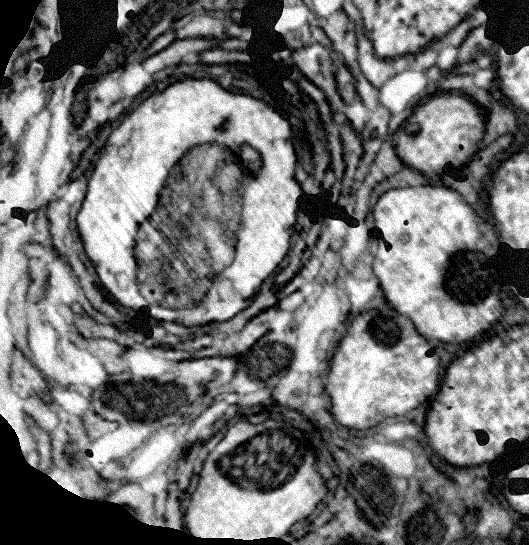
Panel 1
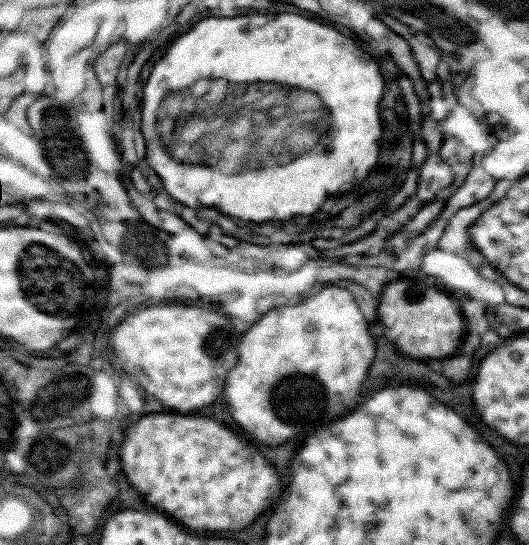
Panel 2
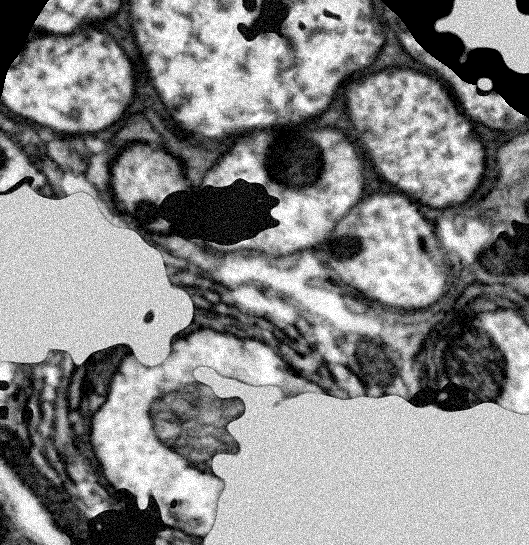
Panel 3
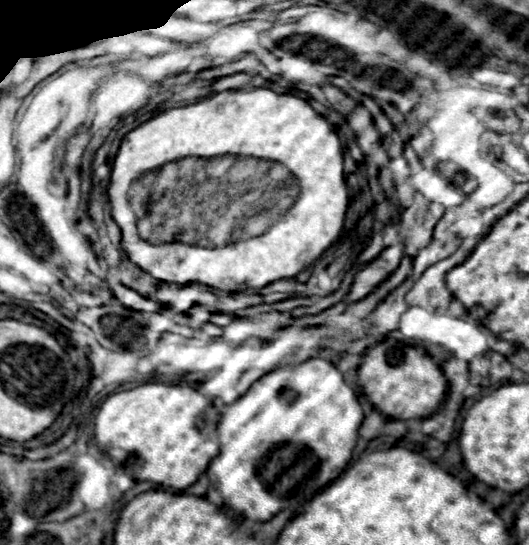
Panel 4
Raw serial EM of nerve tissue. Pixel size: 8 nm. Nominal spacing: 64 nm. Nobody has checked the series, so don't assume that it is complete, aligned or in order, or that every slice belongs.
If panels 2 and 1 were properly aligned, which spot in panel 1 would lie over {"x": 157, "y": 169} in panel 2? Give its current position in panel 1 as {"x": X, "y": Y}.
{"x": 201, "y": 322}

